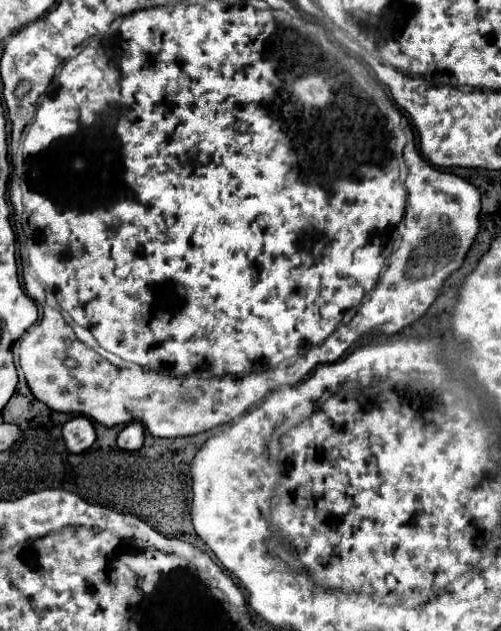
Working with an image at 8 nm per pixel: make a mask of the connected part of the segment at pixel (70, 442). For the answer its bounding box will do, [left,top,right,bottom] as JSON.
[63,416,95,454]

